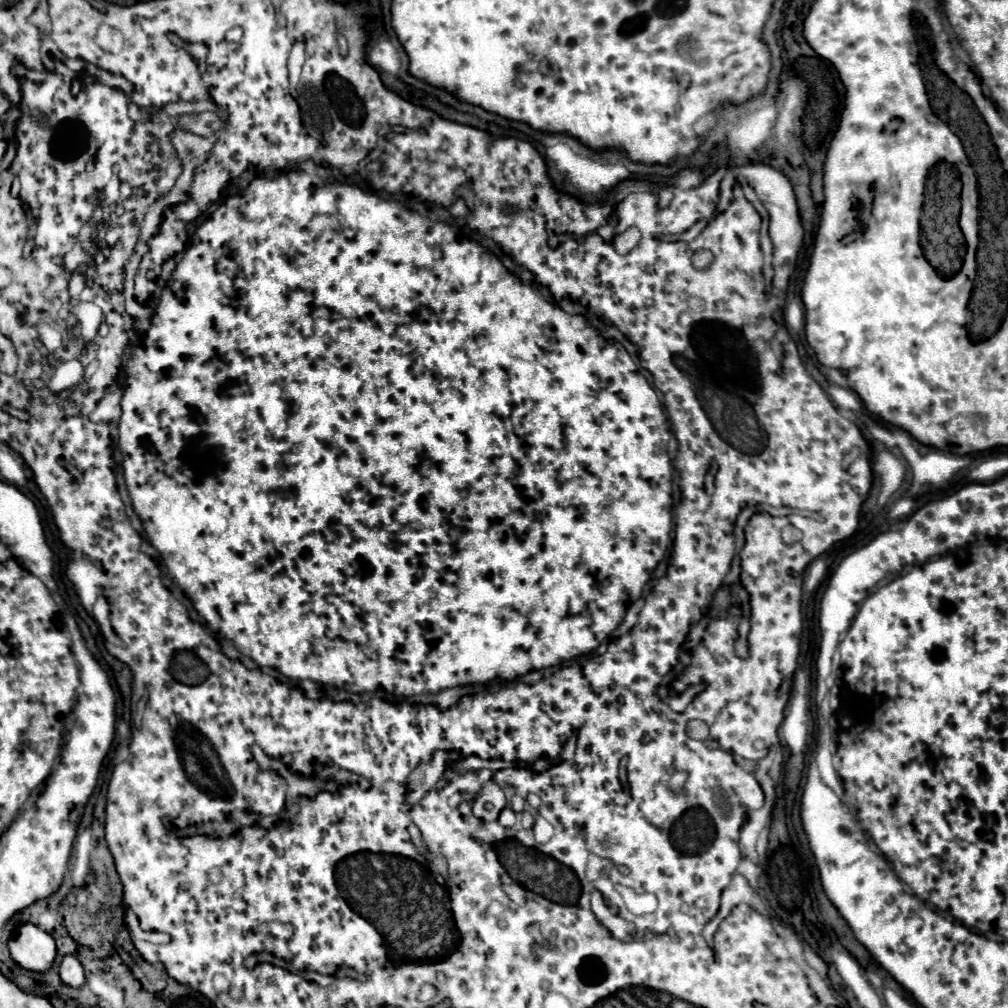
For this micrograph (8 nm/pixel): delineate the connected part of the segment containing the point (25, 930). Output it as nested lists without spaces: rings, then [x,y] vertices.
[[[22,923],[12,941],[8,941],[12,959],[26,971],[44,973],[56,957],[54,939],[32,923]]]

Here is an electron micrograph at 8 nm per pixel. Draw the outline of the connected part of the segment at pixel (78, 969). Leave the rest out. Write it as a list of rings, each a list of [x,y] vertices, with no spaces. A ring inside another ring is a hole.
[[[66,955],[62,959],[62,963],[60,963],[60,979],[62,979],[64,985],[74,987],[74,989],[84,985],[84,971],[82,971],[82,965],[80,965],[80,961],[76,957]]]

